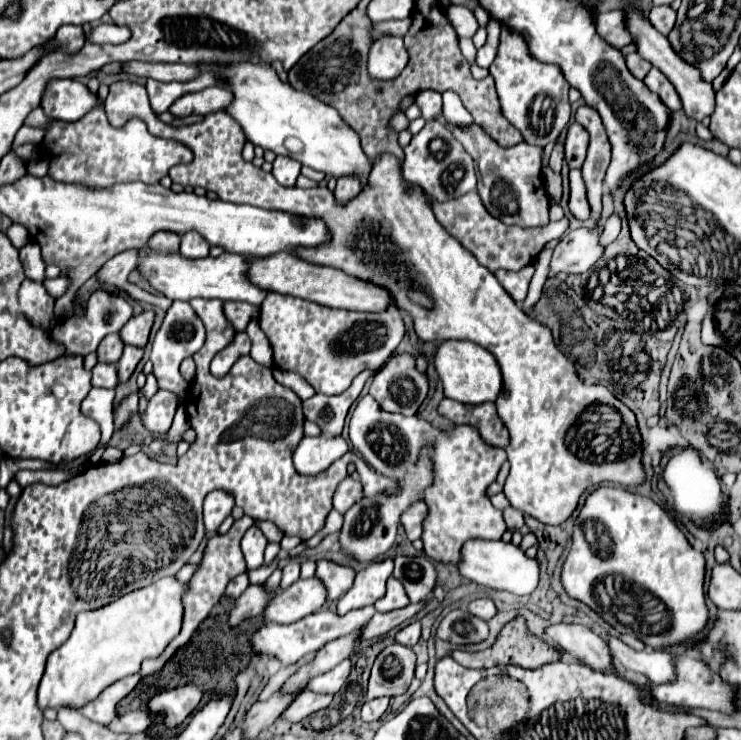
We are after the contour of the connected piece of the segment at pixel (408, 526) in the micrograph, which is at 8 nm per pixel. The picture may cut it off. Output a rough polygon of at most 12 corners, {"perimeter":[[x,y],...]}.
{"perimeter":[[423,502],[411,504],[401,514],[407,538],[421,536],[421,522],[427,514]]}

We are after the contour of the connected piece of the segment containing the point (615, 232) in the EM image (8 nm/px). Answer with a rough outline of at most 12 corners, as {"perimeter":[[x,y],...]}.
{"perimeter":[[611,214],[605,222],[601,244],[613,242],[621,232],[621,216]]}

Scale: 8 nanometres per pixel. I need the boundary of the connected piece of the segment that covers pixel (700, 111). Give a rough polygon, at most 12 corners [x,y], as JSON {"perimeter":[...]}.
{"perimeter":[[623,4],[637,54],[659,68],[697,122],[715,110],[715,90],[685,64],[641,8]]}

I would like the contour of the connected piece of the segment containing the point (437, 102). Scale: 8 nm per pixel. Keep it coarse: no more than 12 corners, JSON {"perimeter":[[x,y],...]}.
{"perimeter":[[419,92],[415,104],[425,120],[441,112],[441,94]]}

